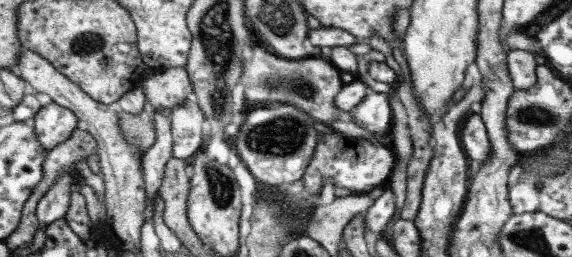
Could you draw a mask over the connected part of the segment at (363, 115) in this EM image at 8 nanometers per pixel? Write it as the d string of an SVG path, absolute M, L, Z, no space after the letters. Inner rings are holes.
M369 92L362 102L357 104L357 107L349 111L350 120L376 138L381 137L382 133L390 126L389 93L375 94Z

